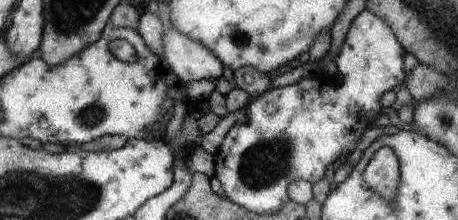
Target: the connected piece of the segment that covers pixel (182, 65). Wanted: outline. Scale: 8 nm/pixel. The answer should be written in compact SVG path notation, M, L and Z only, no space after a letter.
M174 27L162 34L162 47L170 71L184 84L201 80L217 82L223 77L222 63L214 53Z

